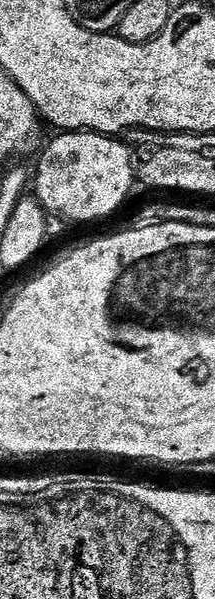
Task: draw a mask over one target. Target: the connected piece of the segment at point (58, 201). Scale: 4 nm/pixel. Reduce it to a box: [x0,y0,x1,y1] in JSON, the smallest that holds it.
[31,131,135,225]

